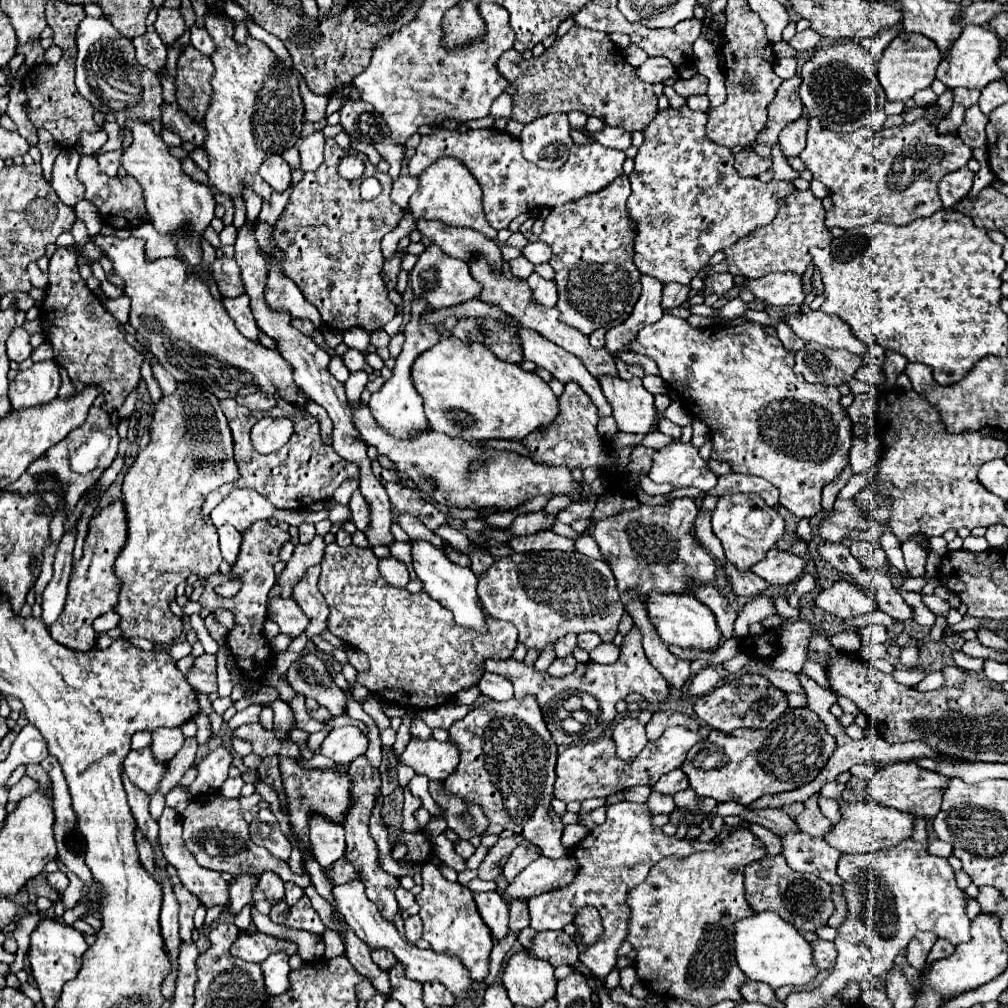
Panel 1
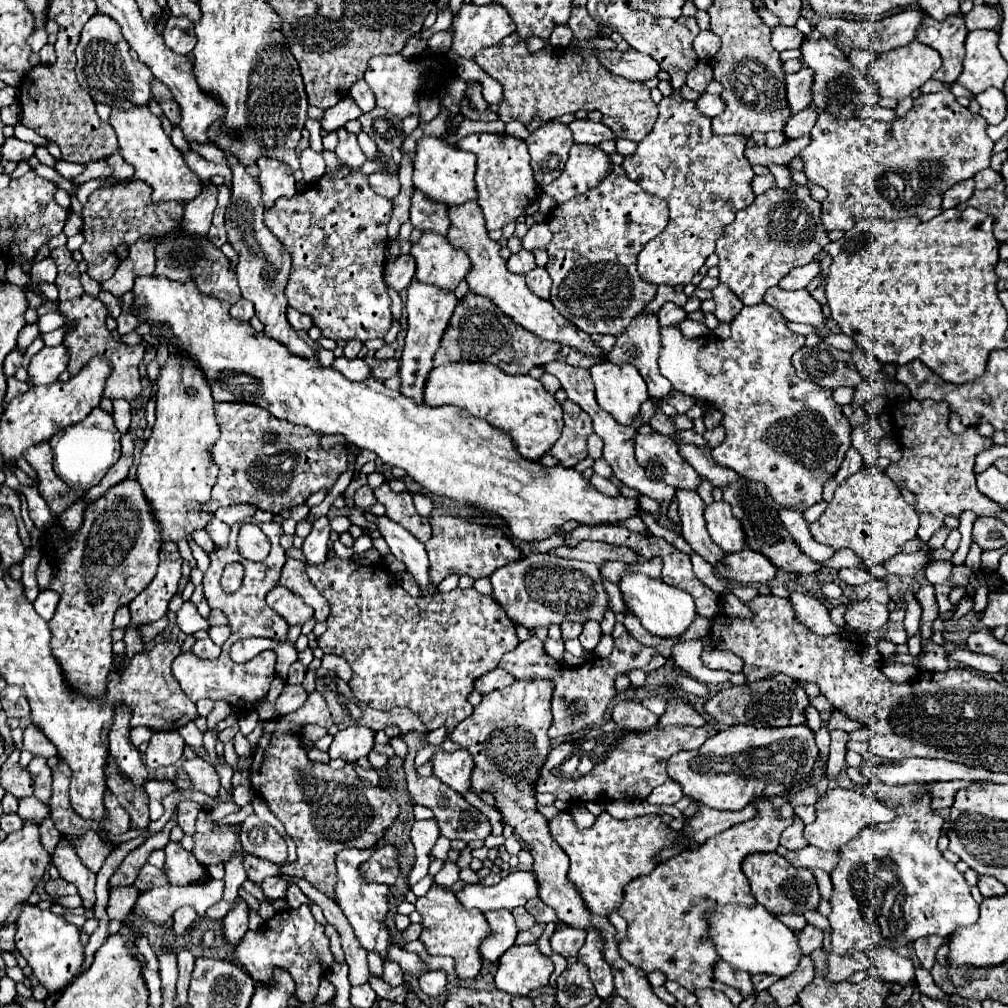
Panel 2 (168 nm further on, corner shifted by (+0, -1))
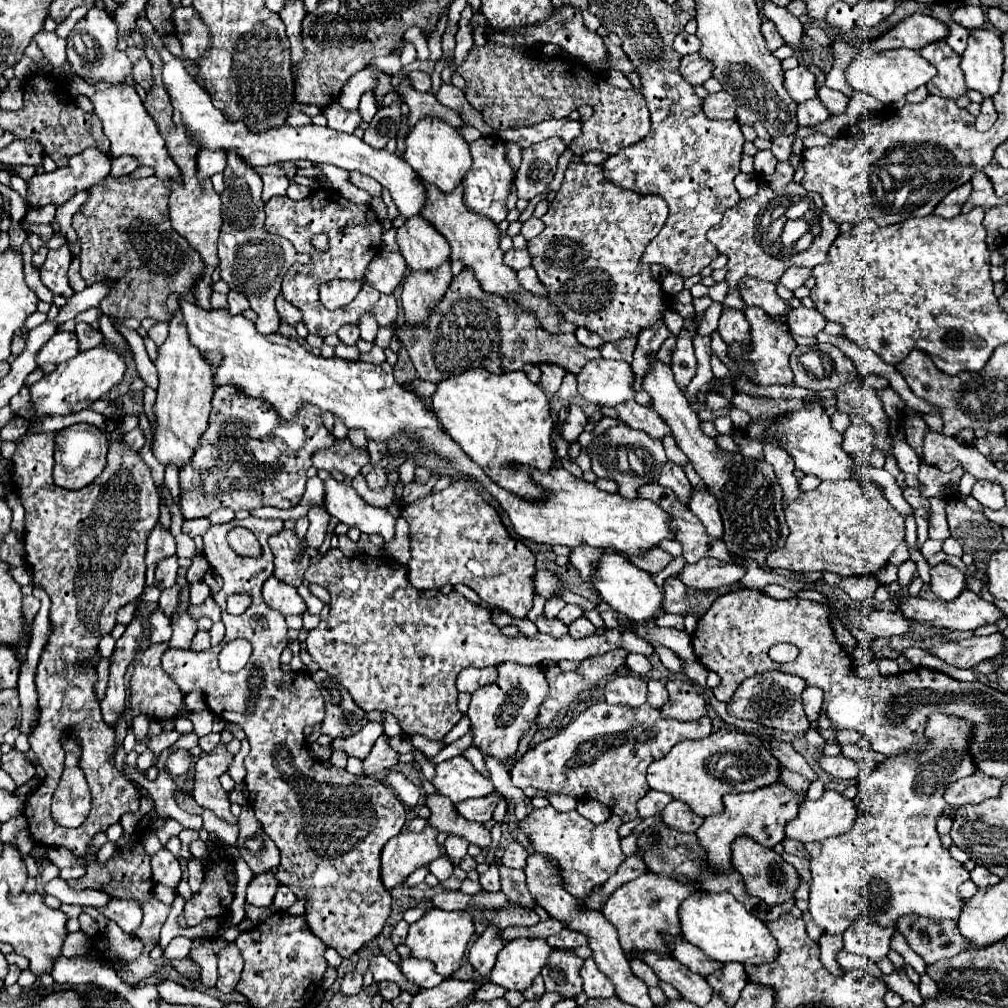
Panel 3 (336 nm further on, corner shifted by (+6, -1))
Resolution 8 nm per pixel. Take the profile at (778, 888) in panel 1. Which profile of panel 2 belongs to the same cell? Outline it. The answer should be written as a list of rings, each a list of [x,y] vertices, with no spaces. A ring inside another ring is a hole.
[[[758,852],[750,854],[742,862],[742,872],[752,884],[752,894],[758,904],[762,904],[772,914],[804,914],[806,910],[816,910],[820,892],[816,880],[808,868],[796,868],[788,864],[786,858],[778,856],[776,852]]]

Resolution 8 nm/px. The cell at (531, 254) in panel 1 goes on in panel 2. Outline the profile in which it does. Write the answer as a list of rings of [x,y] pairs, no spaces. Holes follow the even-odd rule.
[[[540,222],[540,224],[532,224],[528,234],[522,238],[522,246],[524,250],[536,250],[536,248],[546,248],[546,244],[550,242],[552,238],[552,232],[548,228],[546,222]]]

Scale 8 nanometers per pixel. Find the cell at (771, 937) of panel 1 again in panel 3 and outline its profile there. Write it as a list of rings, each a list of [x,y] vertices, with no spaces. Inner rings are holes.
[[[698,892],[680,906],[680,924],[686,940],[718,962],[740,962],[748,966],[770,964],[778,956],[778,944],[768,926],[750,914],[734,896]]]

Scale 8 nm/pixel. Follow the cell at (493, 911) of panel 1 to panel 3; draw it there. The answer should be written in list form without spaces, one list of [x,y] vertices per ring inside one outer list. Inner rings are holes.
[[[488,926],[482,936],[472,944],[470,952],[468,952],[468,960],[470,964],[482,974],[488,976],[488,972],[494,968],[496,964],[496,956],[498,952],[504,948],[504,940],[500,938],[500,928],[492,928]]]

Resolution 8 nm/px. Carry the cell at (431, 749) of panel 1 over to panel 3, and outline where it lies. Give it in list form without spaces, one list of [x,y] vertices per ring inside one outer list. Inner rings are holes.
[[[454,756],[446,762],[436,764],[436,776],[432,784],[440,794],[446,794],[454,804],[466,798],[478,798],[496,792],[494,784],[488,778],[484,778],[464,756]]]

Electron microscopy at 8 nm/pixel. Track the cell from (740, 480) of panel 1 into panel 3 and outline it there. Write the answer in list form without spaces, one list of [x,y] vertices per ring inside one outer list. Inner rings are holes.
[[[628,400],[618,408],[600,408],[600,412],[610,418],[618,418],[622,424],[644,430],[654,440],[664,440],[664,436],[670,434],[670,426],[654,412],[652,406],[640,406],[634,400]]]

